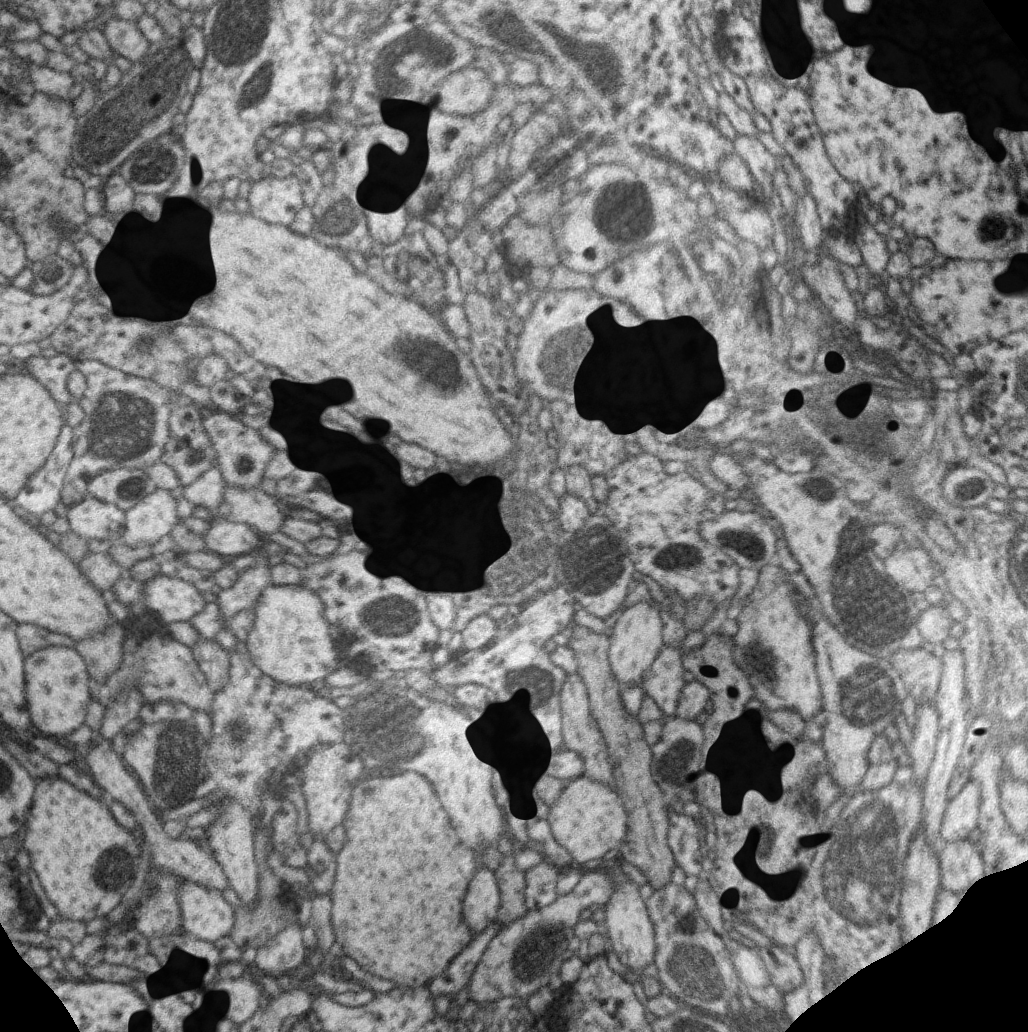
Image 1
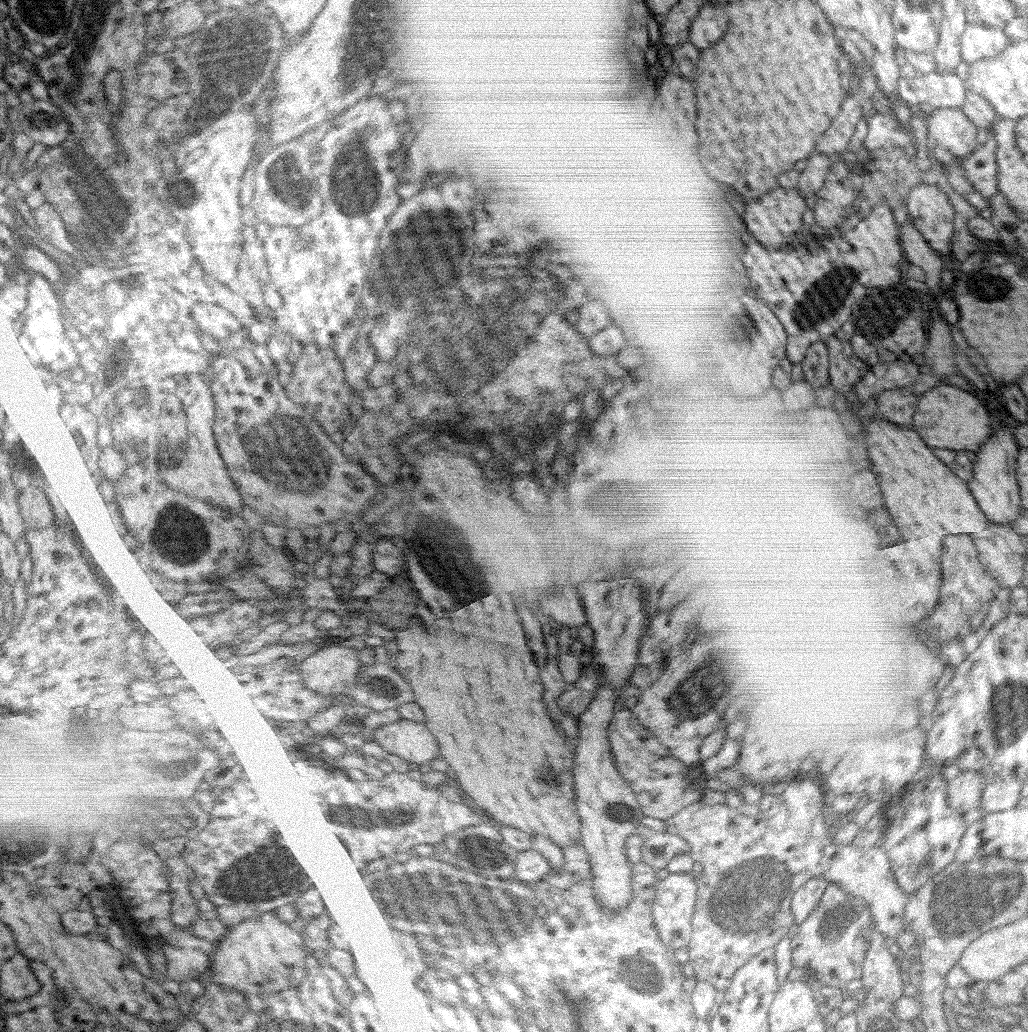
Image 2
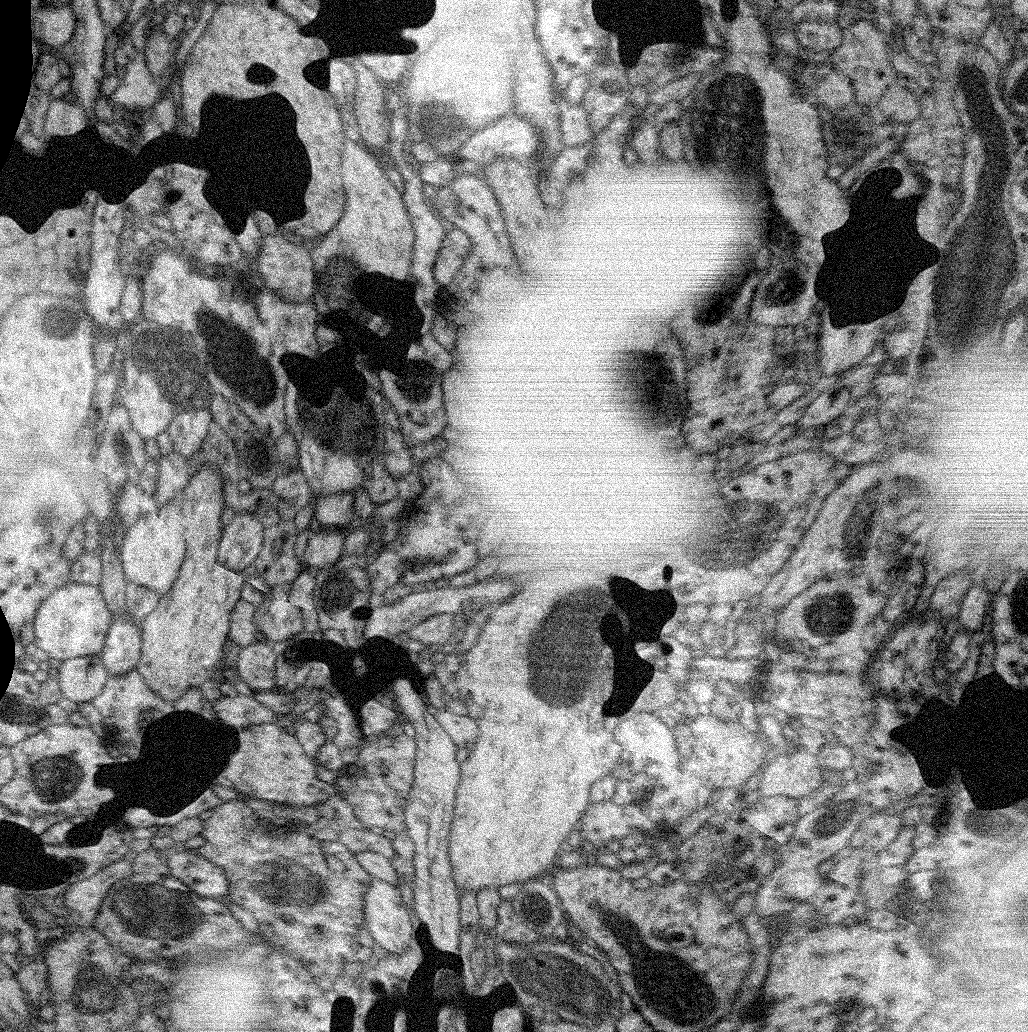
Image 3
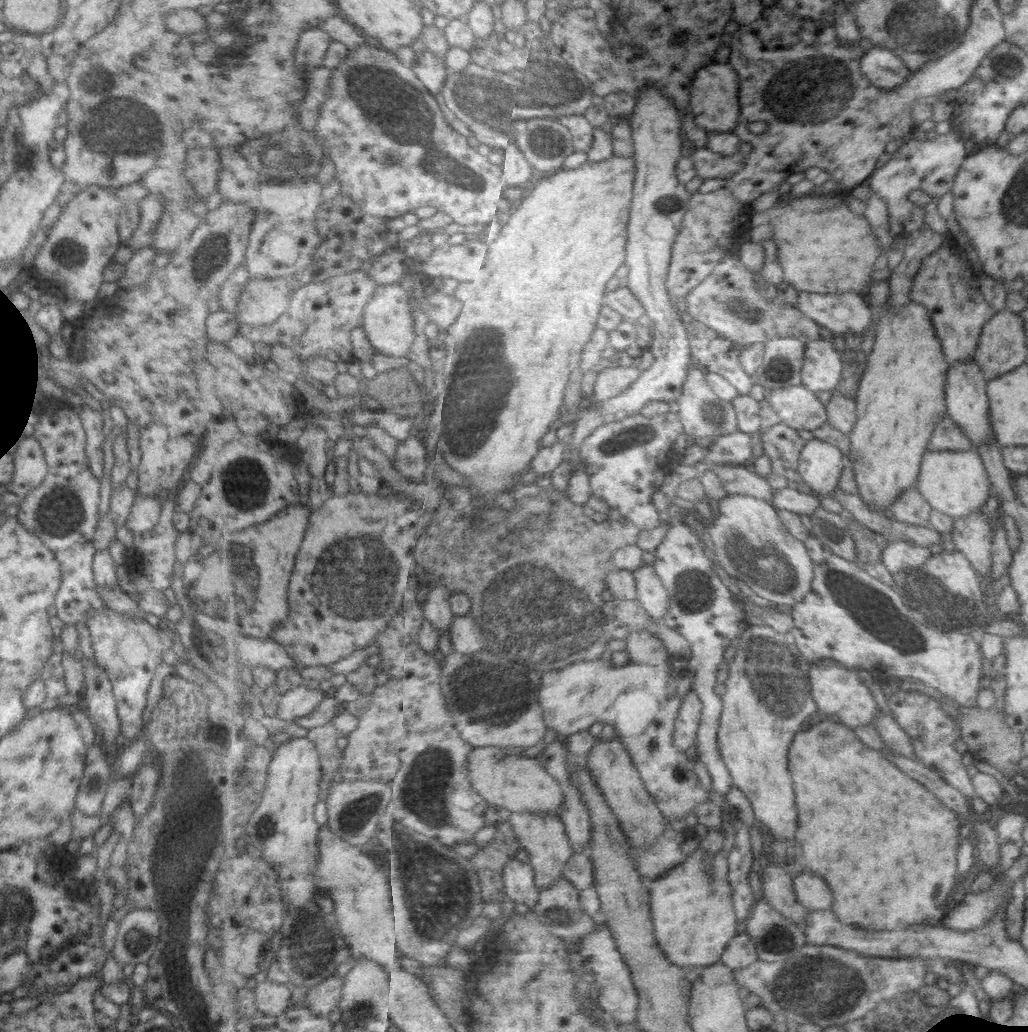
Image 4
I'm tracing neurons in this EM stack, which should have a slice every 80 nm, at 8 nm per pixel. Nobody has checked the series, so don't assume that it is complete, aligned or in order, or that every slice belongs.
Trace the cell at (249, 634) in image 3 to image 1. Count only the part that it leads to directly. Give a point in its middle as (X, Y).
(99, 569)

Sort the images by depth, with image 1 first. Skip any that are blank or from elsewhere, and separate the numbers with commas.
1, 2, 4, 3

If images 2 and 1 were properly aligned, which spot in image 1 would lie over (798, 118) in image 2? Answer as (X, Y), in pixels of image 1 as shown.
(364, 893)

